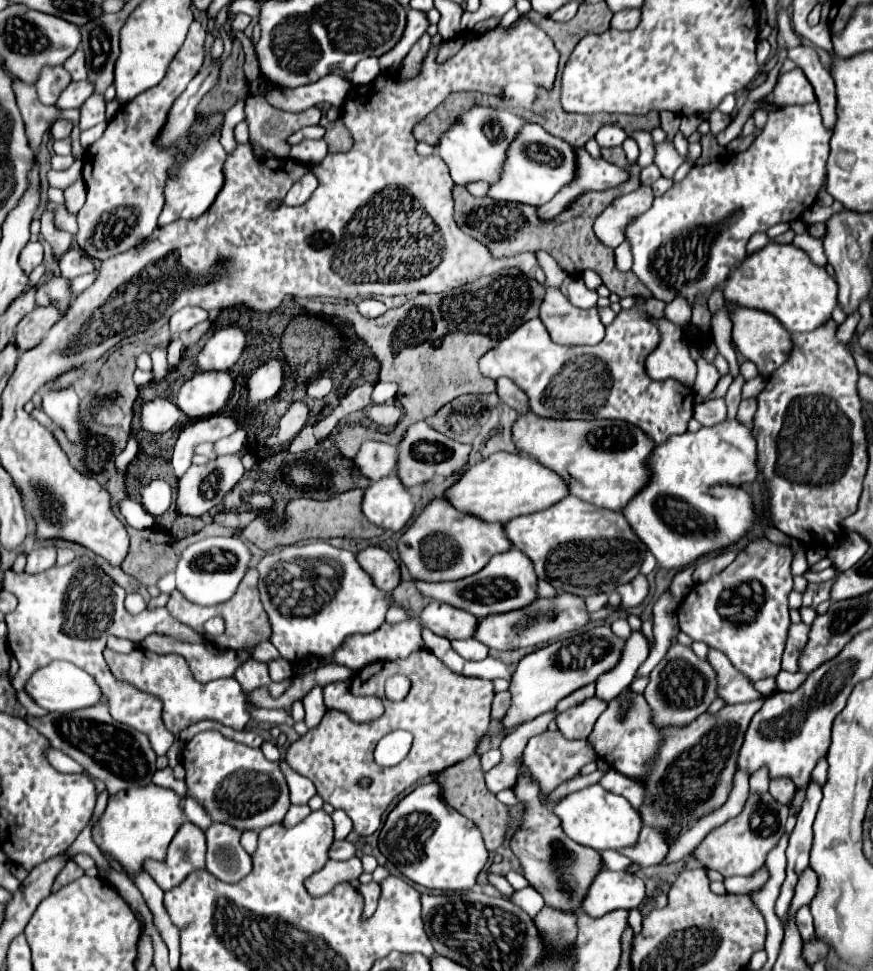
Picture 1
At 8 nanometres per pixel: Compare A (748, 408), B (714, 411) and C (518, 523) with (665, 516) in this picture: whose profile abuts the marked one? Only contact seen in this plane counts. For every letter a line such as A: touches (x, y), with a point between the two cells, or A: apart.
A: touches (743, 422)
B: touches (714, 424)
C: touches (634, 530)

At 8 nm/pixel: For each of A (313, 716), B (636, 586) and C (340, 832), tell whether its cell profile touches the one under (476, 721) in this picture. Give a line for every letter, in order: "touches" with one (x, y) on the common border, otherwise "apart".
A: touches (319, 721)
B: apart
C: touches (347, 816)

